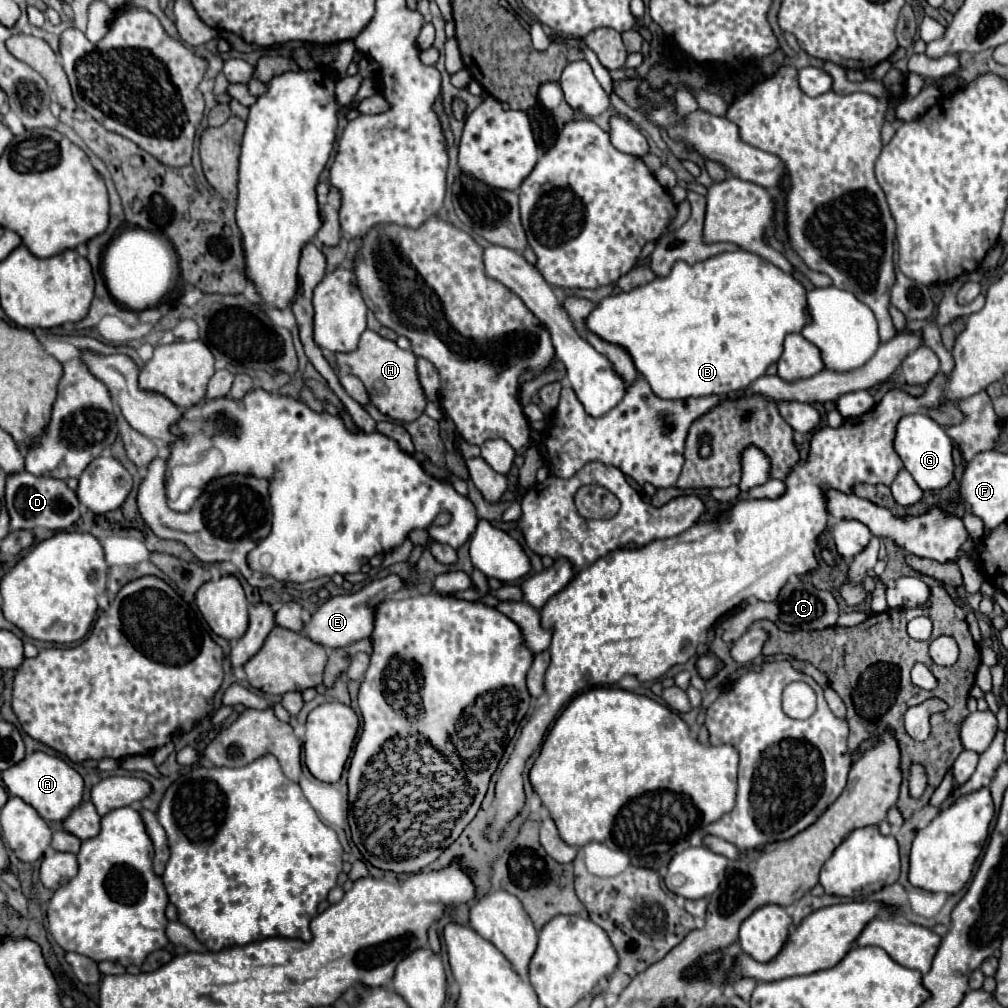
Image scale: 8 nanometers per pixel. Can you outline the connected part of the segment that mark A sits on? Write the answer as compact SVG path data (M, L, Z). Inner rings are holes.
M33 753L21 761L21 765L15 765L13 769L7 769L1 773L1 779L11 795L21 797L25 803L29 803L45 821L51 819L67 819L75 807L79 807L83 799L83 777L67 765L63 759L47 753Z

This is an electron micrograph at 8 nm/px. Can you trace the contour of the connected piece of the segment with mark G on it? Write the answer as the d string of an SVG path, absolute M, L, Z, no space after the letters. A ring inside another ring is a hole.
M919 411L899 419L895 429L895 451L903 461L903 467L913 475L917 485L923 491L941 489L953 479L953 457L951 457L951 439L941 425L937 425L927 413Z

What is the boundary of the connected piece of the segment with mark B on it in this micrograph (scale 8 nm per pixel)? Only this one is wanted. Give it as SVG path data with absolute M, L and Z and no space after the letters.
M737 249L719 253L697 265L679 261L667 277L657 277L643 287L605 297L587 317L587 325L605 341L623 345L631 353L637 371L649 381L653 393L659 397L687 399L725 395L745 389L757 377L765 375L767 367L779 361L785 335L799 333L811 323L805 293L803 283L791 273L781 271L755 253Z

